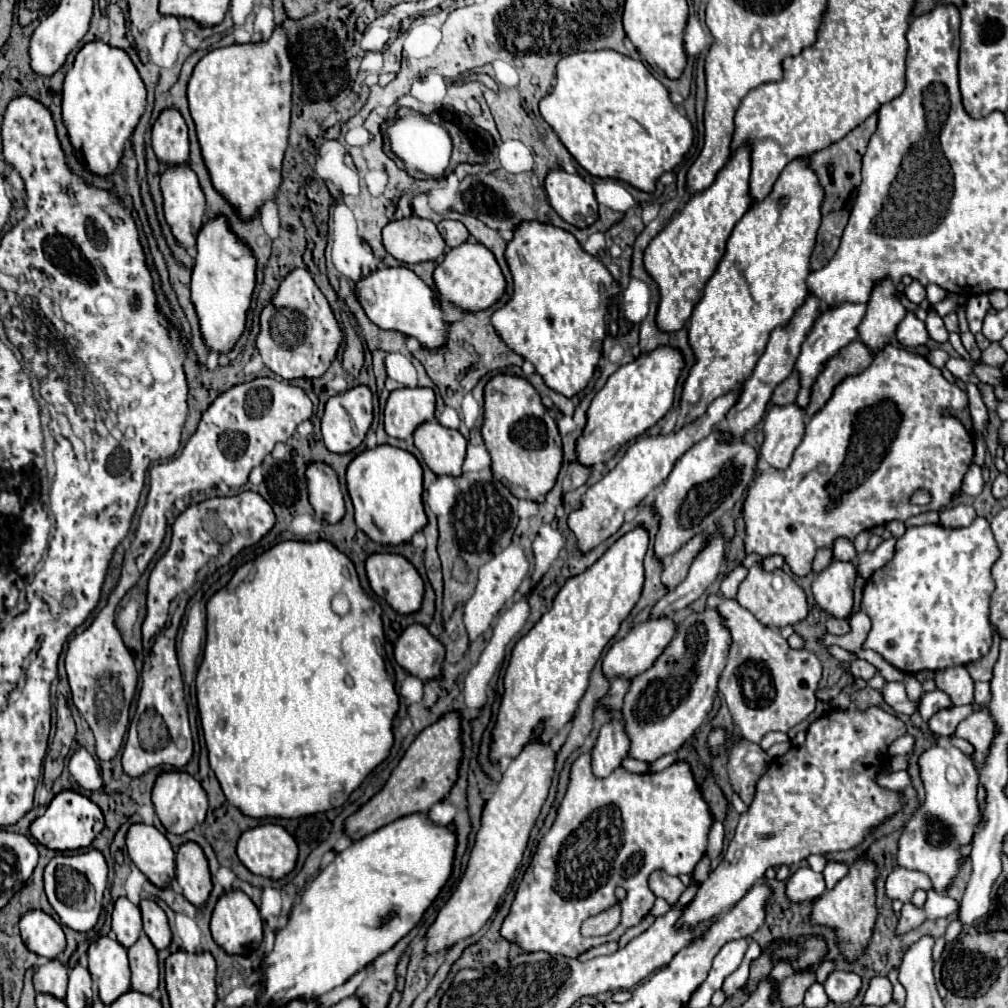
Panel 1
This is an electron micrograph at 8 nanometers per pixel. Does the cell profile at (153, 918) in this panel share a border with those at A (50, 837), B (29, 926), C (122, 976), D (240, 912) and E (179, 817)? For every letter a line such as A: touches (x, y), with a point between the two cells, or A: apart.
A: apart
B: apart
C: apart
D: apart
E: apart

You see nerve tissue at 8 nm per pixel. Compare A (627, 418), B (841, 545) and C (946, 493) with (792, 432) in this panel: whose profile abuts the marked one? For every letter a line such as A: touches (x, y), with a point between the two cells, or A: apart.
A: apart
B: apart
C: touches (793, 453)

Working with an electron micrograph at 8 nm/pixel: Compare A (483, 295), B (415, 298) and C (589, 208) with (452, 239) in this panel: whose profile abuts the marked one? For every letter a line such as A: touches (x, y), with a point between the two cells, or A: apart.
A: touches (459, 245)
B: apart
C: apart

